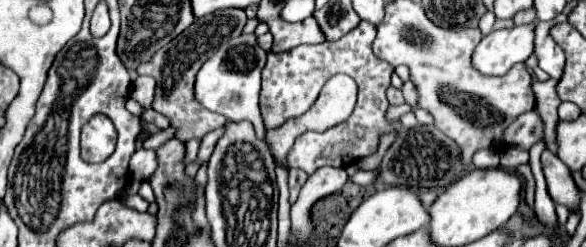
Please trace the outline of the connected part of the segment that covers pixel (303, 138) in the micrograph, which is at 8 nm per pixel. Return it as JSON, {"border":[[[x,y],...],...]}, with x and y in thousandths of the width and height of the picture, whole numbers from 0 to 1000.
{"border":[[[616,89],[602,130],[589,138],[582,162],[572,170],[551,170],[541,186],[507,186],[493,211],[459,211],[456,259],[449,275],[449,348],[445,348],[445,397],[442,437],[449,470],[449,502],[456,526],[473,526],[480,502],[486,502],[497,478],[510,478],[527,445],[534,405],[541,405],[551,340],[572,308],[575,291],[596,300],[609,332],[609,429],[606,453],[578,510],[561,518],[558,534],[517,534],[507,551],[500,599],[490,632],[493,680],[514,680],[524,704],[534,704],[538,688],[551,672],[585,680],[613,640],[633,632],[647,599],[647,551],[654,534],[684,534],[681,494],[660,486],[660,437],[664,413],[657,397],[657,364],[667,348],[664,316],[671,291],[671,267],[647,243],[633,178],[640,162],[640,105],[630,89]]]}

